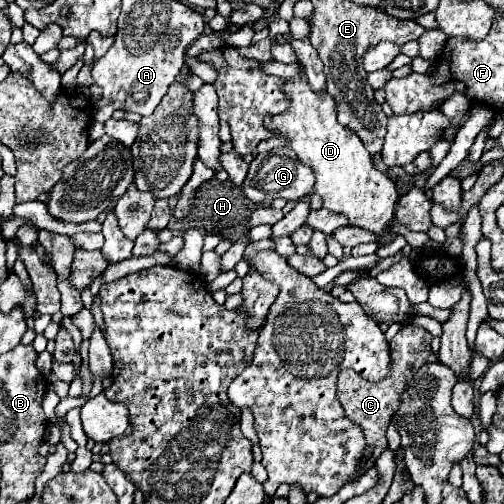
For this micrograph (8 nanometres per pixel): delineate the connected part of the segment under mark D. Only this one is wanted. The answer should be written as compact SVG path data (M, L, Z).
M304 77L288 79L284 91L292 99L290 109L272 119L266 117L264 125L286 135L290 139L288 147L314 171L316 183L312 191L322 197L324 209L344 215L348 227L366 229L376 235L376 243L384 243L390 237L390 223L394 221L394 209L400 197L396 183L372 165L370 153L360 143L360 137L336 121L334 99L328 93L314 93Z

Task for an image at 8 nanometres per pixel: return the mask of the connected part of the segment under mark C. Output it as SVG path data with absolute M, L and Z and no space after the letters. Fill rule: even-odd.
M402 327L398 331L398 335L390 341L390 351L392 351L392 373L386 381L382 383L370 383L353 369L344 369L338 375L338 401L344 409L344 413L348 415L348 419L352 419L354 423L358 423L364 433L366 433L366 453L364 453L364 461L360 465L360 469L356 471L354 479L368 467L374 465L376 457L388 447L386 443L386 429L390 423L390 417L398 410L400 398L405 390L405 385L412 380L413 373L422 367L428 361L434 361L436 355L430 353L430 339L432 335L424 329L418 327ZM410 357L414 357L414 363L410 365Z

